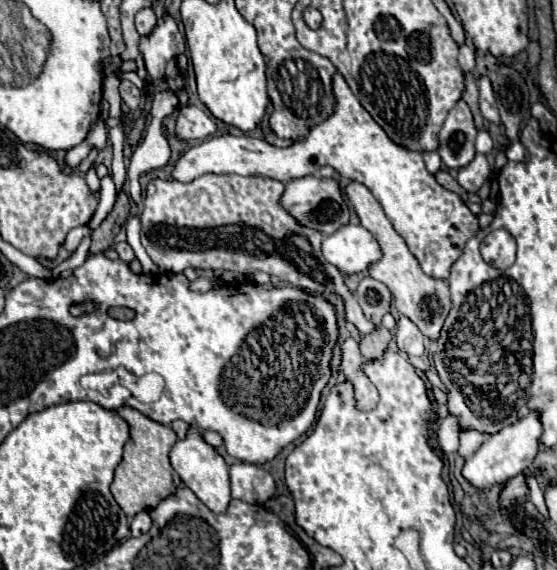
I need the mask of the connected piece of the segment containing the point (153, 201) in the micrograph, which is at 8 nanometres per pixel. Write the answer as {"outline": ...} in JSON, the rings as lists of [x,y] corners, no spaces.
{"outline":[[[203,174],[191,182],[179,182],[179,180],[163,180],[163,178],[155,178],[147,184],[147,190],[143,194],[143,202],[141,202],[141,212],[139,212],[139,218],[141,218],[141,244],[143,248],[147,250],[147,254],[151,256],[151,260],[157,264],[157,268],[161,272],[183,272],[185,268],[199,268],[199,270],[213,270],[213,272],[225,272],[225,270],[233,270],[233,272],[239,272],[239,274],[253,274],[253,272],[267,272],[269,276],[277,276],[281,278],[283,282],[289,282],[291,286],[295,288],[301,288],[309,294],[323,294],[323,296],[329,296],[329,294],[337,294],[343,298],[345,302],[345,316],[349,322],[353,322],[361,334],[365,332],[373,332],[375,324],[365,320],[355,296],[349,292],[349,288],[345,286],[345,276],[343,272],[329,264],[323,254],[321,254],[321,242],[323,242],[323,234],[319,230],[313,230],[313,228],[307,228],[303,224],[299,224],[299,220],[295,220],[283,206],[281,206],[281,196],[283,196],[283,190],[285,186],[279,182],[279,180],[273,180],[273,178],[267,178],[267,176],[237,176],[237,174]]]}

